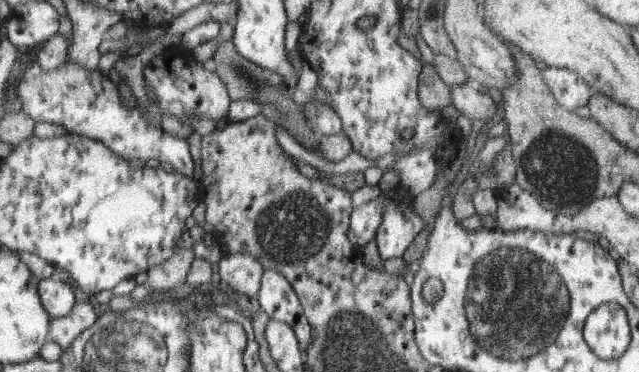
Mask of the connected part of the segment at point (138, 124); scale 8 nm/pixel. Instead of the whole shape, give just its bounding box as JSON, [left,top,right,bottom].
[18,54,194,176]

